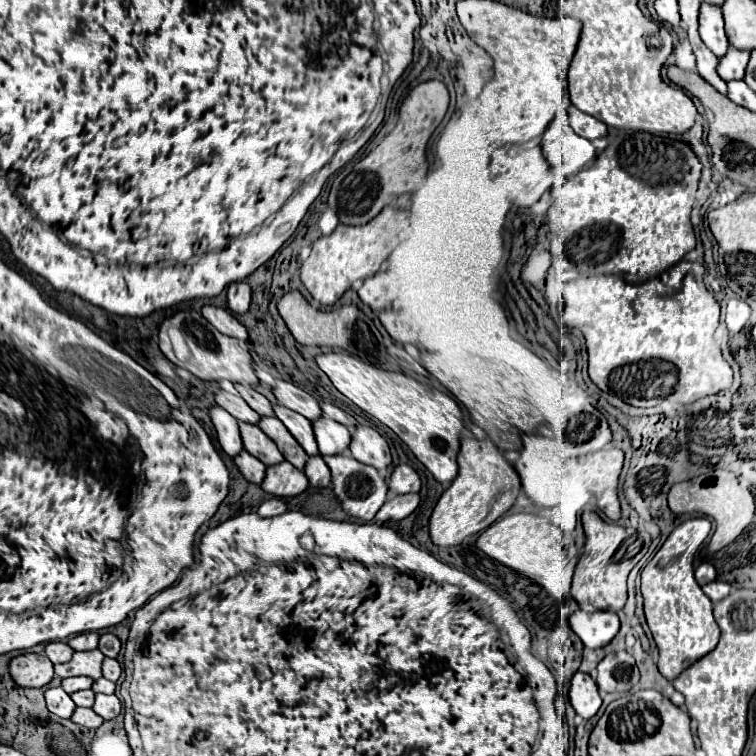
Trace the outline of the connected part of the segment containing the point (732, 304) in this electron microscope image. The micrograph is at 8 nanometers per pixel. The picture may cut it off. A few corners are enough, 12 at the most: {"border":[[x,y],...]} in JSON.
{"border":[[731,299],[725,317],[727,329],[739,333],[751,309],[743,299]]}

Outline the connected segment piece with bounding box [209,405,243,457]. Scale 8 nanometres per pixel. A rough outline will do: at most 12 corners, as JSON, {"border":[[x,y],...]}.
{"border":[[213,405],[209,417],[227,455],[243,451],[237,419]]}

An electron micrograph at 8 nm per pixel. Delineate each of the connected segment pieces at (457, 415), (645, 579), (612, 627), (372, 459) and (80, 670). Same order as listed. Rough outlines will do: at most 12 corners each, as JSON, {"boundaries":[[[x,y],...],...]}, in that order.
{"boundaries":[[[345,353],[315,363],[431,471],[455,479],[451,395]],[[693,517],[641,571],[659,673],[673,681],[719,643],[693,577],[711,523]],[[575,611],[571,629],[587,649],[619,631],[613,611]],[[373,427],[351,431],[357,461],[389,477],[389,445]],[[99,649],[75,653],[69,663],[55,665],[61,679],[101,677]]]}

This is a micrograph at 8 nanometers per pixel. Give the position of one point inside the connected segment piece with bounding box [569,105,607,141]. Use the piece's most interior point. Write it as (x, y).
(585, 125)

